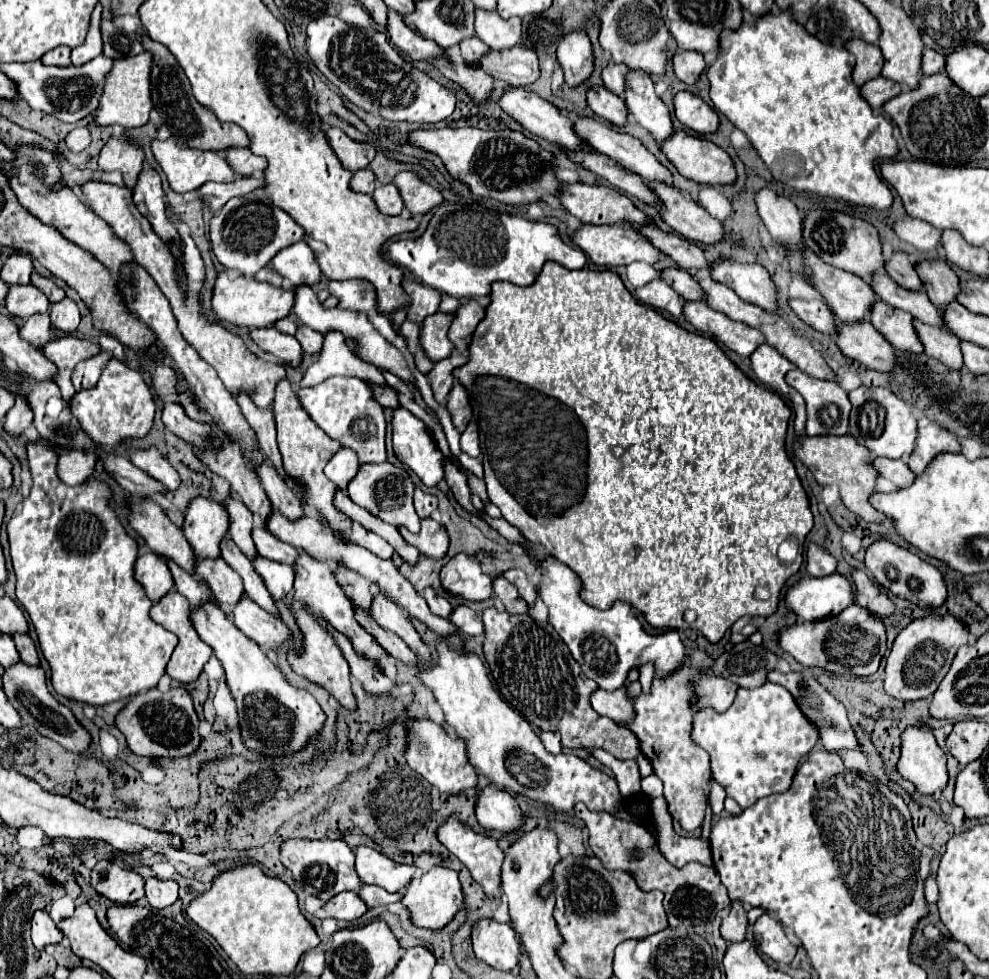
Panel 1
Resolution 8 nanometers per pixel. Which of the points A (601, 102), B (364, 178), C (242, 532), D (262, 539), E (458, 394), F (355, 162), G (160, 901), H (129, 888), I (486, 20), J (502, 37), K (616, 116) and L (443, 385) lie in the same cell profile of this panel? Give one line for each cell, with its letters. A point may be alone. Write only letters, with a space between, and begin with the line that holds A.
A K
B
C
D
E
F
G
H
I J
L

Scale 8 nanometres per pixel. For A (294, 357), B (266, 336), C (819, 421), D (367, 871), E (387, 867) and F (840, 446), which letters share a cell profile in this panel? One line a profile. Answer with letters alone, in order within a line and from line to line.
A B
C
D E
F

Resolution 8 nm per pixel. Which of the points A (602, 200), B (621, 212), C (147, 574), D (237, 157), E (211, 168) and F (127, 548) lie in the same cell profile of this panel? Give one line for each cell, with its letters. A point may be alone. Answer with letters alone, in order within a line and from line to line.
A B
C
D
E
F

